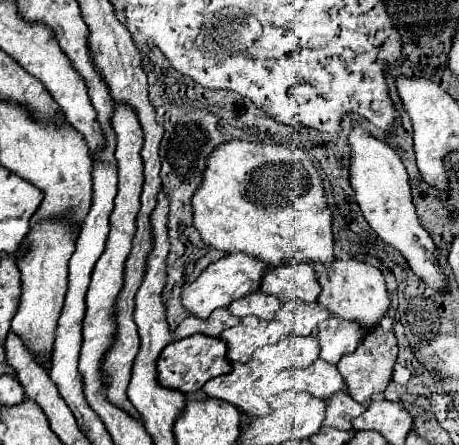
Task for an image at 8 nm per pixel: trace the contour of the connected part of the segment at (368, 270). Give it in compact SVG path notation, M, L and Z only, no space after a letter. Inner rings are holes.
M334 258L332 264L320 264L314 262L312 268L316 270L318 282L322 286L322 292L318 296L318 304L326 306L330 314L344 318L344 320L358 320L366 330L372 330L378 326L378 320L386 314L388 310L388 292L384 286L384 276L382 272L366 262L360 262L356 258Z

